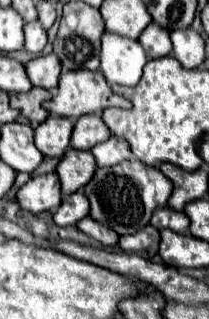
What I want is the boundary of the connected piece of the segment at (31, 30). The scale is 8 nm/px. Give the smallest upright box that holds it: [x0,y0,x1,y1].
[24,19,48,53]

